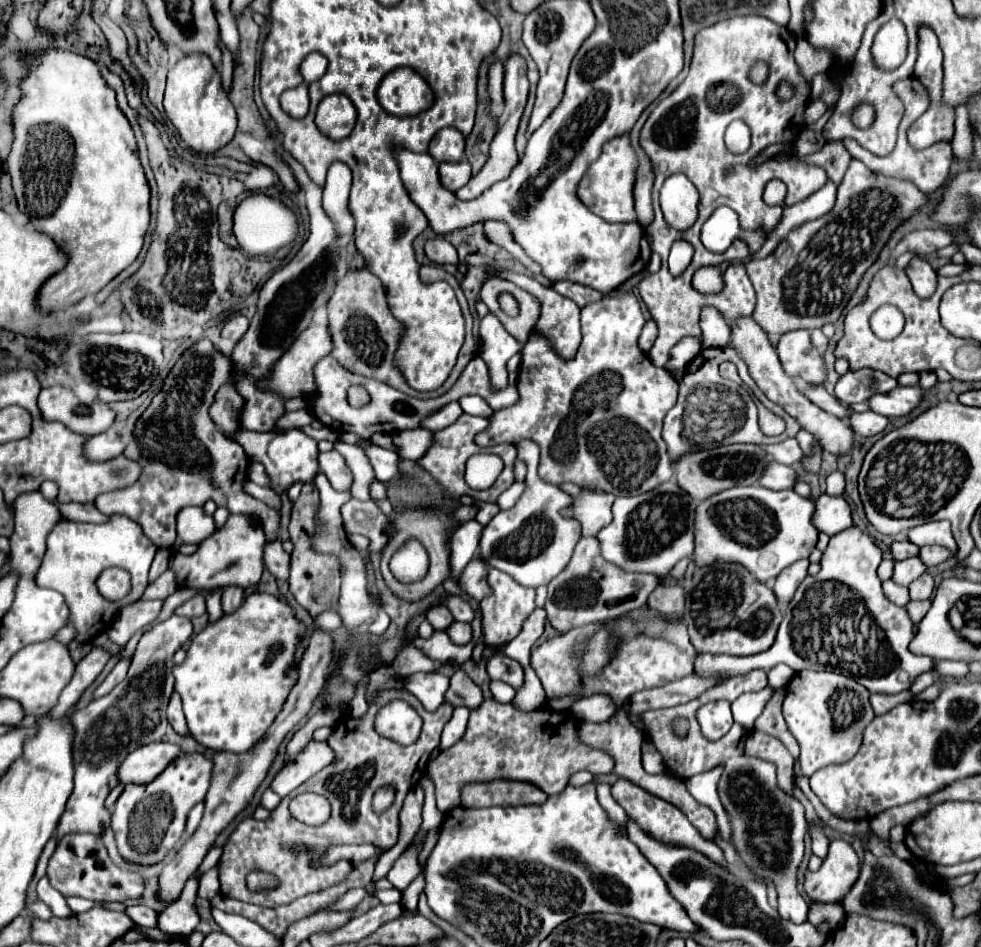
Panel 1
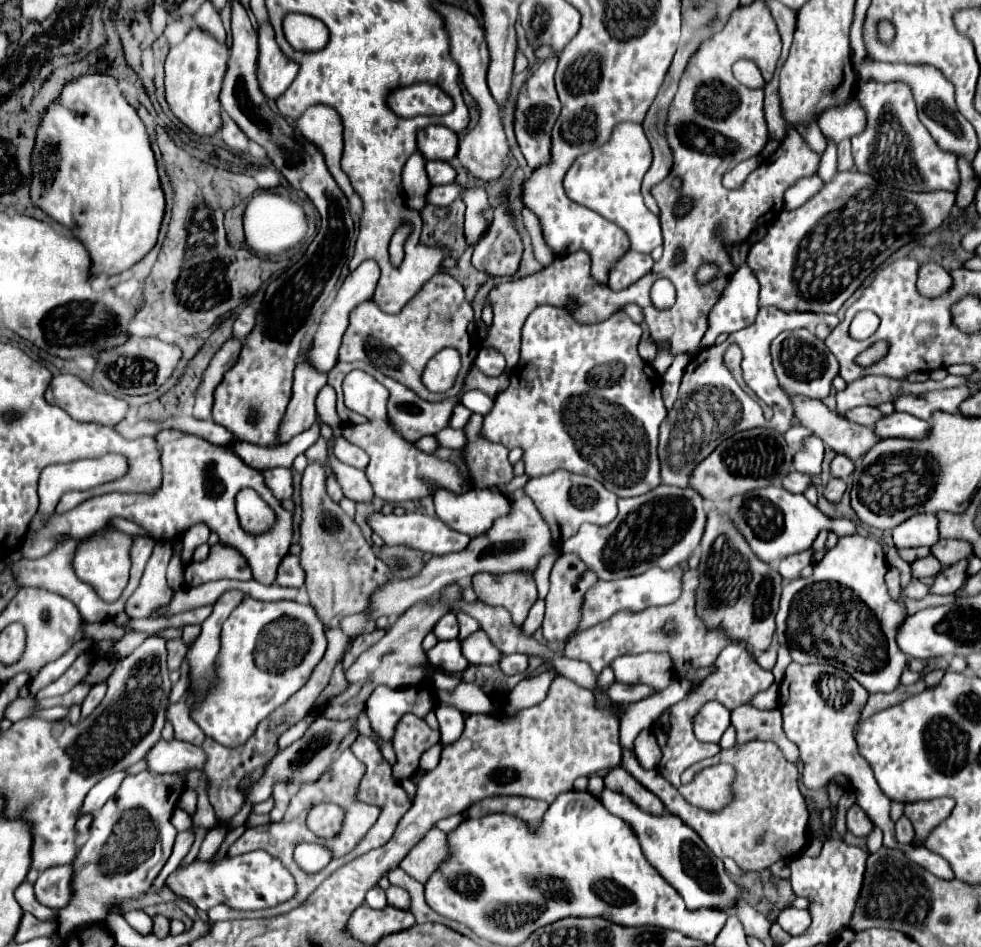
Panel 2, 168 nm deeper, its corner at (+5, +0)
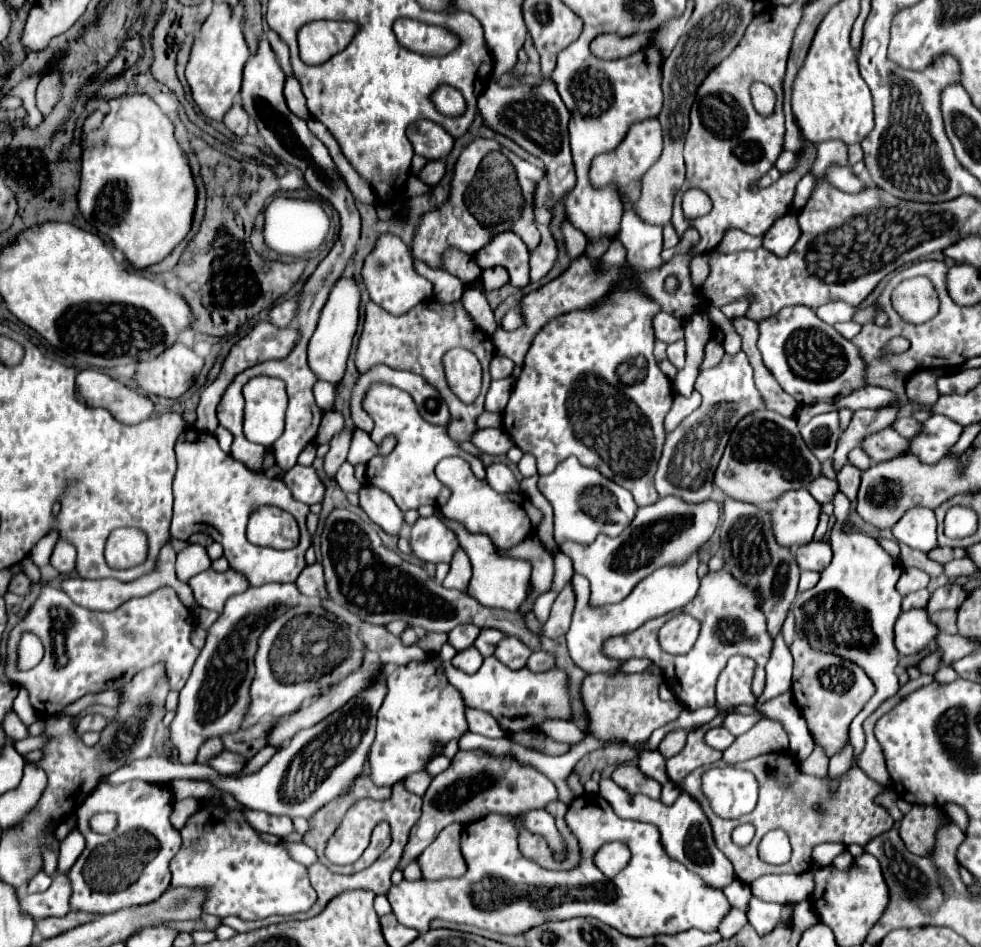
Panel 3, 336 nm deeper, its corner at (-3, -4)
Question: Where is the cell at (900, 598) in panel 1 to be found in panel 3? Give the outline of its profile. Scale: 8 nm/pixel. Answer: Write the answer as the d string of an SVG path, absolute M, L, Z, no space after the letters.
M904 569L902 577L898 579L896 589L898 589L898 593L900 593L902 597L906 597L906 595L912 593L912 591L924 589L924 587L928 585L928 579L930 579L930 577L928 577L924 571L920 571L920 569Z

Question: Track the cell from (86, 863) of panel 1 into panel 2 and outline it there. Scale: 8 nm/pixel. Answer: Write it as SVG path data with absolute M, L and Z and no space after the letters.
M72 865L50 867L40 873L38 881L34 883L36 901L50 909L62 909L70 901L70 877Z

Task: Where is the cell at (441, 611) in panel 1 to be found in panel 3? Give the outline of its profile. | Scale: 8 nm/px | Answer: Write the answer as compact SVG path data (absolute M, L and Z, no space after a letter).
M456 625L456 629L452 629L448 633L448 643L460 651L460 649L468 649L472 645L472 641L476 639L476 633L480 629L476 625Z

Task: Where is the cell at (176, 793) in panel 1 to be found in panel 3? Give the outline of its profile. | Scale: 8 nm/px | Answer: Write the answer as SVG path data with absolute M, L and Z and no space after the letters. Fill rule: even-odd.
M128 781L122 785L98 785L96 793L76 811L76 827L86 837L86 849L68 875L72 881L72 911L108 915L126 907L148 905L170 887L168 865L182 845L180 833L170 823L172 805L172 789L164 783ZM100 811L116 811L118 815L118 825L108 835L98 835L90 827L90 817Z

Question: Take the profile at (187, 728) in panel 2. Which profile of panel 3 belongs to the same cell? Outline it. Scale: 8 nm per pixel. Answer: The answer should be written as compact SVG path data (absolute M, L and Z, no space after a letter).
M210 737L210 739L206 739L204 743L202 743L202 747L200 747L200 751L198 751L198 763L206 763L208 761L208 757L214 757L216 753L220 753L224 747L220 745L220 737Z

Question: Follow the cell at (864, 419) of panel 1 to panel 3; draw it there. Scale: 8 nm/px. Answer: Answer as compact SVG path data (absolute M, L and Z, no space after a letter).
M932 415L922 423L920 433L910 439L910 451L916 453L924 463L936 463L952 449L960 433L962 425L956 425L948 417Z

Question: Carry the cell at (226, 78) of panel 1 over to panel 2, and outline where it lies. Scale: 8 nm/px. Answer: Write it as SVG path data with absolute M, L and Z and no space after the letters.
M206 1L194 15L196 19L196 25L202 27L204 31L212 33L220 43L224 43L226 39L226 33L224 33L224 27L222 27L222 19L220 19L220 13L218 9L212 5L212 1Z

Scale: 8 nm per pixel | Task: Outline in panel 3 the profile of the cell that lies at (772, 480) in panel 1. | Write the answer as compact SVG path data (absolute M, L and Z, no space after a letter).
M816 477L810 485L808 485L808 493L818 501L818 503L830 503L832 495L838 491L836 481L828 479L828 477Z

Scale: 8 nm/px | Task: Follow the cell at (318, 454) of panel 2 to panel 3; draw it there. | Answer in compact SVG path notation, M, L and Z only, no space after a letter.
M332 411L332 413L326 413L322 417L322 423L318 427L318 433L316 433L316 443L328 443L334 435L338 435L344 427L344 421L342 421L342 415L338 411Z

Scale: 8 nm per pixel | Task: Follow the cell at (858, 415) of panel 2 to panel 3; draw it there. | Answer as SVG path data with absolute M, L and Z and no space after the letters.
M902 417L902 419L896 419L892 425L890 425L896 433L900 433L902 437L914 437L918 431L920 431L920 423L912 417Z

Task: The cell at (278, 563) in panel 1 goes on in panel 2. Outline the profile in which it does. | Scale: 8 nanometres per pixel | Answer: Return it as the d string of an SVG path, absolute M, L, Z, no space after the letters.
M294 555L284 557L278 569L278 585L282 587L304 587L304 571L300 569L300 559Z

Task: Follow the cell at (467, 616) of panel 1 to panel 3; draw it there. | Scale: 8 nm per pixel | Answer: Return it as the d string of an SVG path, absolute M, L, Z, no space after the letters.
M484 627L484 629L480 629L480 633L478 633L476 641L474 641L474 647L482 653L482 657L490 657L492 649L496 647L496 641L500 641L500 637L504 637L500 631Z

